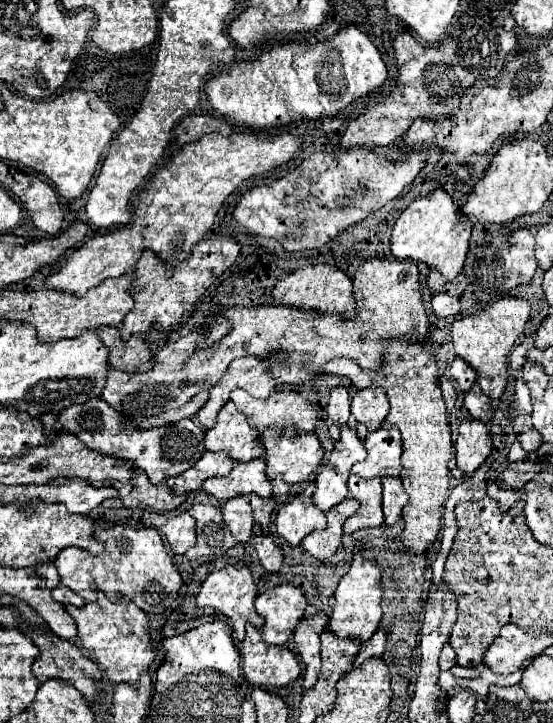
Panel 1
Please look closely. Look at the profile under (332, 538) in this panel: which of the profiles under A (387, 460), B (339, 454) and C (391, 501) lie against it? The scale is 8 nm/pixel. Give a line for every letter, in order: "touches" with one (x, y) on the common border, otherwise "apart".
A: apart
B: touches (337, 503)
C: apart

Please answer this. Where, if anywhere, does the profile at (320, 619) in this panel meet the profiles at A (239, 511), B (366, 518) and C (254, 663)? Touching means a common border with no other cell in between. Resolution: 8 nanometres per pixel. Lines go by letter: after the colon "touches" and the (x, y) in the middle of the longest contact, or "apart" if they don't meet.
A: apart
B: apart
C: touches (300, 662)

